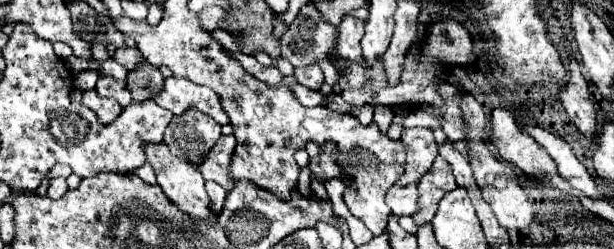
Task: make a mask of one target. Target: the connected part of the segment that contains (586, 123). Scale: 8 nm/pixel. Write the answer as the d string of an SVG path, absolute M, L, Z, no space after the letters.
M569 58L569 84L561 90L561 102L569 114L569 118L573 120L573 124L577 126L577 130L581 134L585 134L587 138L591 138L593 142L597 142L597 108L591 102L591 92L589 92L589 82L587 78L581 74L579 64L575 62L575 58Z

